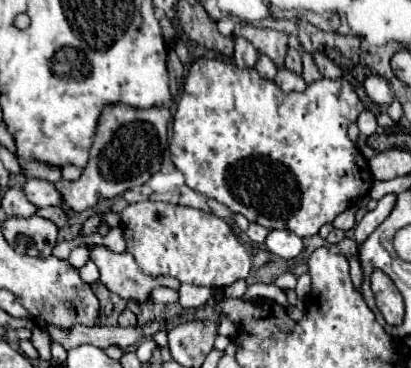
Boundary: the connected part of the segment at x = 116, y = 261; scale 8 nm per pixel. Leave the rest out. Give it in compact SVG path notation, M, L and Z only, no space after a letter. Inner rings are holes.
M96 247L92 249L90 257L100 269L100 281L124 301L146 305L150 301L150 291L154 291L156 287L180 287L180 281L176 277L146 275L130 253L118 255L106 247Z

